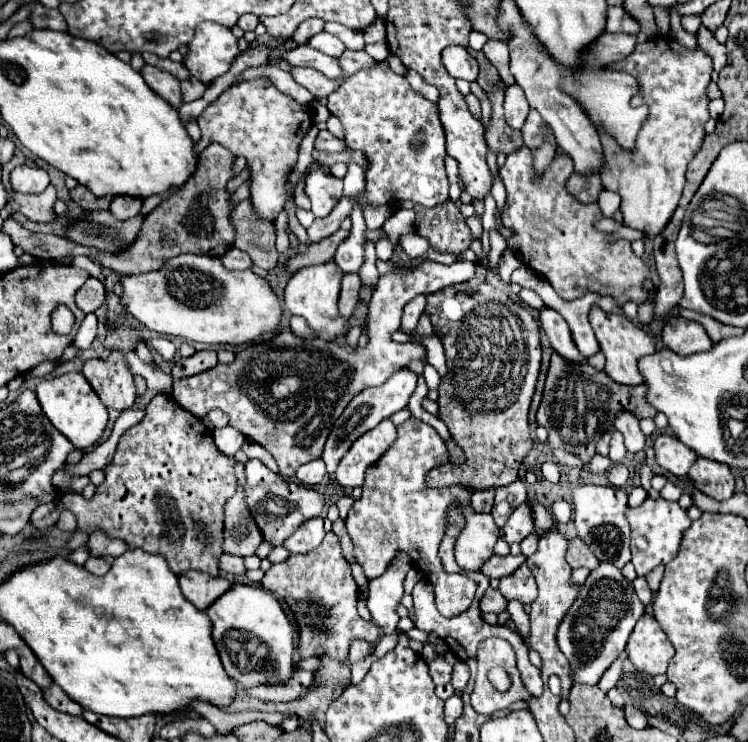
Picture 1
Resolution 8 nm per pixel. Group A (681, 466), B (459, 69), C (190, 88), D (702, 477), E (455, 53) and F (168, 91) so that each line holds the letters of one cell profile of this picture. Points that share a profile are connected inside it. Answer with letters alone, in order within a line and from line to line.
A
B E
C
D
F

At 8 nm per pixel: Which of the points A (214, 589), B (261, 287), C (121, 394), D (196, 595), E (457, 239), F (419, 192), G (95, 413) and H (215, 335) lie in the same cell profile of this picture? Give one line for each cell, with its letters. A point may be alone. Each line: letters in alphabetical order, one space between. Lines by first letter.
A D
B H
C
E
F
G

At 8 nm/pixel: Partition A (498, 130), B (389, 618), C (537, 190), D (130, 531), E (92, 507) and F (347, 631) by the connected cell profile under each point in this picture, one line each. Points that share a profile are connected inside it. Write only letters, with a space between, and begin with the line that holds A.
A
B
C
D E
F

